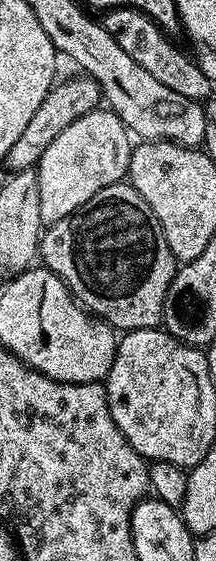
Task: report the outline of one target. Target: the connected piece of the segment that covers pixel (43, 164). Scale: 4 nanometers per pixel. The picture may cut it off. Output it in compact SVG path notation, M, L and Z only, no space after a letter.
M101 106L95 112L70 122L70 126L66 126L66 130L62 130L62 134L58 134L50 146L46 146L46 154L42 154L34 169L38 178L41 225L51 226L62 222L86 206L86 202L90 202L98 190L121 183L128 175L133 147L128 129L107 107Z

